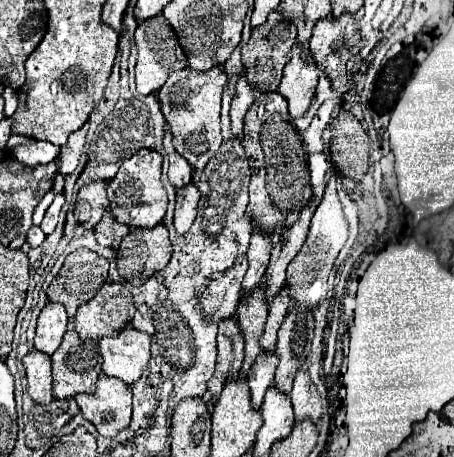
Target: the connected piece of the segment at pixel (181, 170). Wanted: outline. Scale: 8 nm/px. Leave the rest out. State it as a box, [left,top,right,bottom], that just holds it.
[163,130,191,188]

